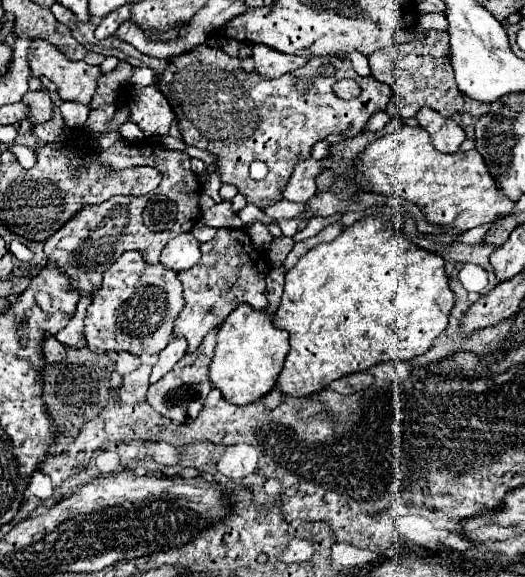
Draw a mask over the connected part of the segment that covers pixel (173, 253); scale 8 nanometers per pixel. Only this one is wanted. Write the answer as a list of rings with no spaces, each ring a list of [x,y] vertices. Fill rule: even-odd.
[[[182,233],[178,237],[174,237],[162,251],[160,263],[174,271],[180,273],[188,267],[192,267],[194,263],[198,263],[200,257],[200,247],[198,247],[198,239],[192,233]]]

